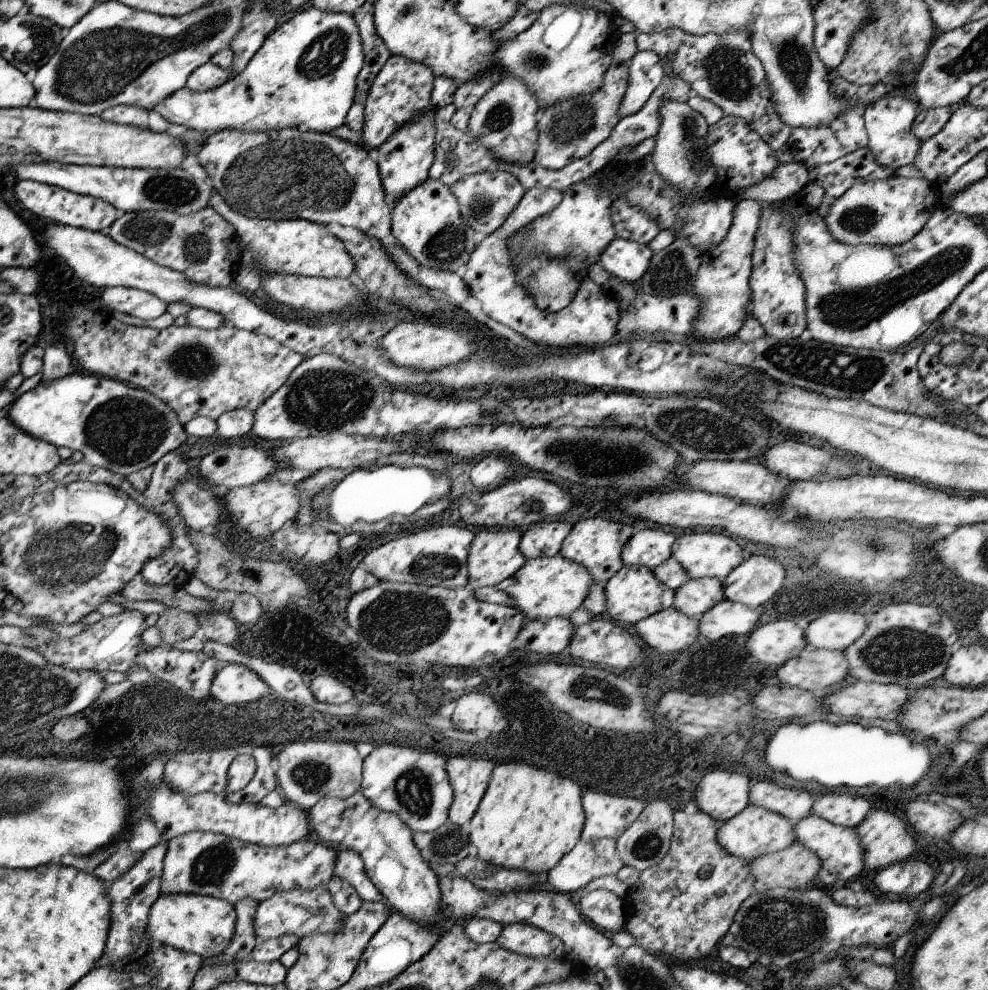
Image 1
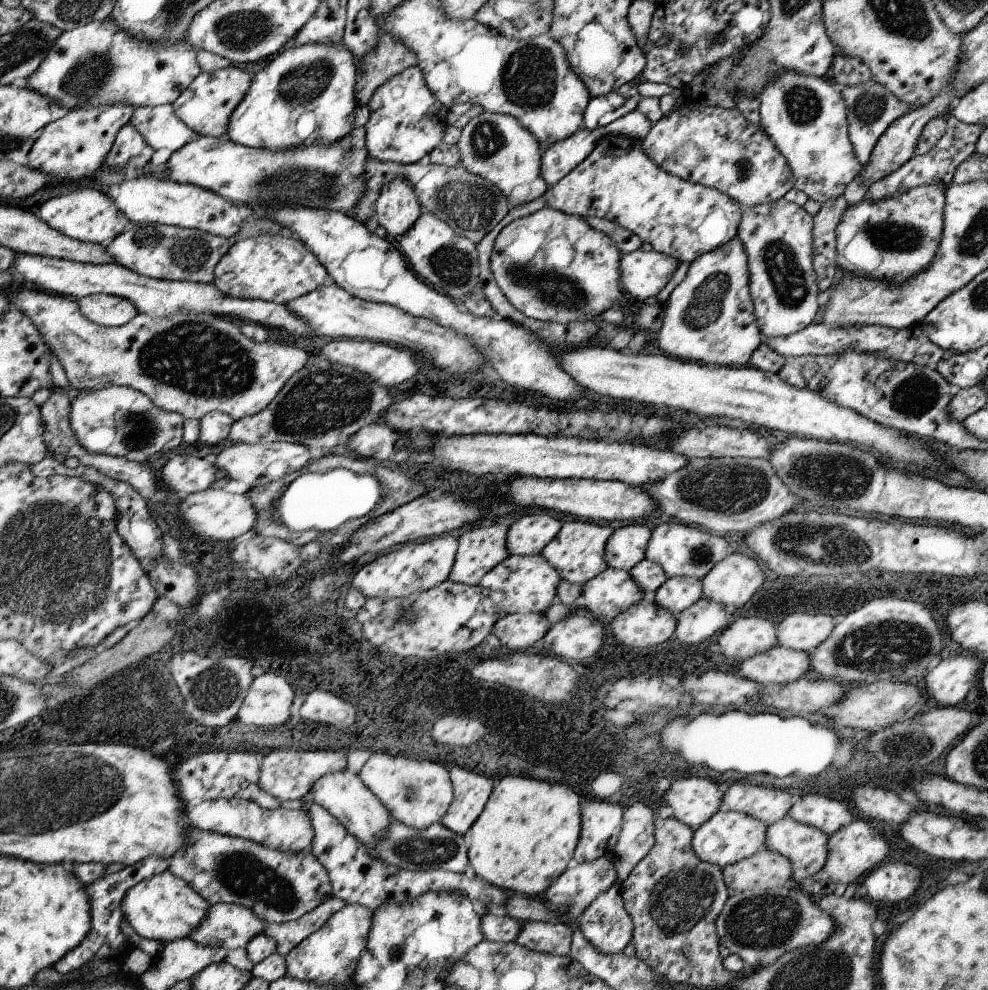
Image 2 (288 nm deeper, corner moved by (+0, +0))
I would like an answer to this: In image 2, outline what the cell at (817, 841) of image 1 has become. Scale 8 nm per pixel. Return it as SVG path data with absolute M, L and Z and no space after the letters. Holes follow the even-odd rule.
M785 816L783 820L777 820L775 824L767 826L763 846L769 852L777 852L777 854L785 856L791 862L791 878L789 878L789 882L797 884L797 882L813 876L813 874L817 874L823 868L823 864L827 860L827 840L829 840L829 836L823 834L821 830L817 830L813 826L797 824L795 820L789 820L789 816Z

